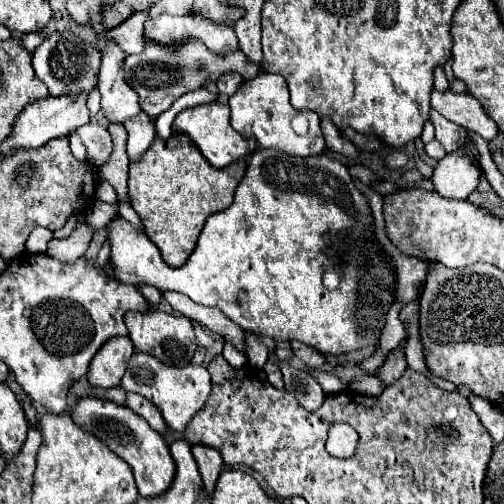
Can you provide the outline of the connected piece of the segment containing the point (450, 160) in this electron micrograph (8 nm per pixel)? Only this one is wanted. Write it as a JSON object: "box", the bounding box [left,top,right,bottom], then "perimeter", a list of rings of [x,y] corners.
{"box":[431,145,481,199],"perimeter":[[[463,145],[437,163],[431,181],[441,197],[467,199],[467,195],[475,191],[475,185],[479,185],[479,175],[481,169],[475,155],[467,145]]]}

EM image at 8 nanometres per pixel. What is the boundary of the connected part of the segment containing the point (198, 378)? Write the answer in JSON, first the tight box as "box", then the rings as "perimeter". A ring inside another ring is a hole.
{"box":[121,353,209,433],"perimeter":[[[133,353],[127,373],[121,381],[125,391],[135,391],[147,397],[163,415],[165,423],[173,429],[183,433],[191,417],[203,407],[209,397],[209,373],[203,365],[185,365],[185,367],[169,367],[159,359],[151,357],[149,353]]]}

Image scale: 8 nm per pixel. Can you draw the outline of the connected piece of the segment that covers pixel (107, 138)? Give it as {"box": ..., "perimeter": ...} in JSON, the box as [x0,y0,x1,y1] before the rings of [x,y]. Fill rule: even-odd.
{"box":[77,123,111,165],"perimeter":[[[87,123],[77,129],[83,145],[87,147],[87,157],[93,159],[93,165],[103,165],[111,155],[111,135],[107,127],[97,123]]]}

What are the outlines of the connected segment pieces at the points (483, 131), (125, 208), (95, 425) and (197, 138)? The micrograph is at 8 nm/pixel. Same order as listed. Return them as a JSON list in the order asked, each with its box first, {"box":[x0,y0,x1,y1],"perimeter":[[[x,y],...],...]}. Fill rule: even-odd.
[{"box":[431,91,499,141],"perimeter":[[[433,91],[431,107],[441,115],[445,115],[449,121],[465,127],[467,131],[477,131],[487,141],[491,141],[499,133],[495,121],[483,111],[481,103],[475,101],[473,95],[469,93],[453,95],[453,93]]]},{"box":[119,201,143,231],"perimeter":[[[119,201],[119,215],[121,215],[125,221],[129,221],[137,231],[143,231],[143,223],[141,223],[139,215],[135,213],[135,209],[133,209],[127,201]]]},{"box":[71,397,175,497],"perimeter":[[[93,397],[79,399],[71,415],[75,423],[79,423],[89,433],[97,435],[103,443],[109,445],[113,453],[117,453],[123,461],[131,465],[141,497],[157,497],[169,489],[175,477],[175,461],[169,453],[169,445],[165,443],[165,439],[155,429],[151,429],[149,423],[143,421],[143,417],[135,415],[129,407],[121,407],[113,401],[103,401]]]},{"box":[173,103,257,169],"perimeter":[[[207,103],[207,105],[197,105],[197,107],[191,107],[191,109],[185,109],[181,111],[177,117],[175,117],[175,123],[173,123],[173,131],[179,131],[179,133],[187,133],[195,145],[199,147],[199,151],[203,153],[203,157],[217,169],[223,169],[227,167],[229,163],[233,161],[239,161],[239,159],[245,159],[249,157],[255,149],[257,149],[257,143],[255,139],[243,139],[229,123],[229,107],[223,105],[223,103]]]}]

